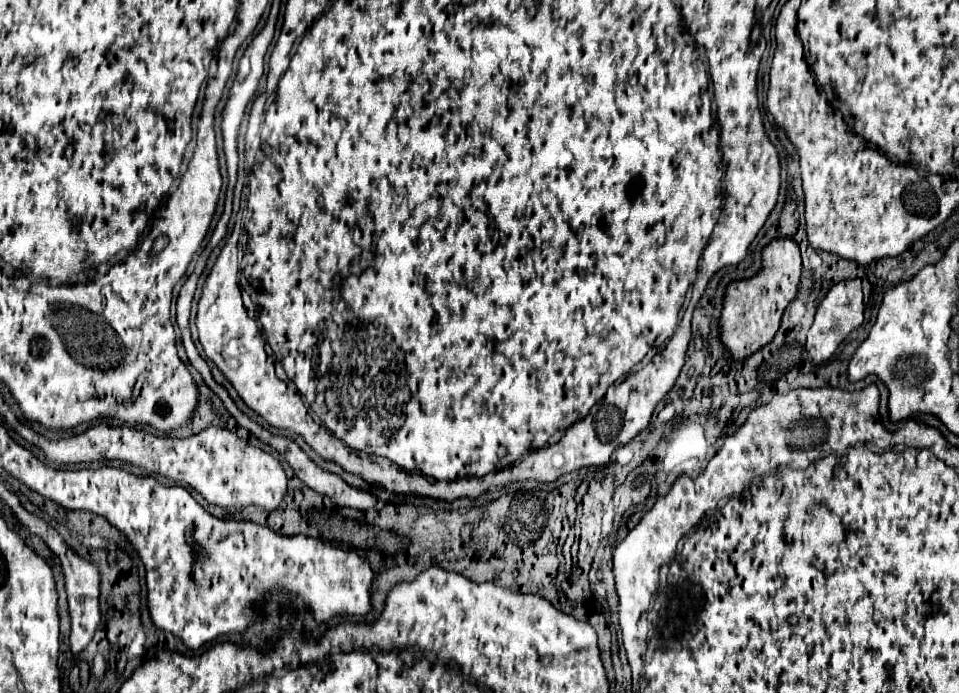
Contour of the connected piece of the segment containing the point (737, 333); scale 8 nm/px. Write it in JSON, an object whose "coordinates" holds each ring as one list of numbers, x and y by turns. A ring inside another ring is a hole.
{"coordinates":[[783,235,775,237,763,249,761,269,755,277,733,281,727,285,719,319,719,343,727,351,727,357,731,361,739,363,773,341,785,307,799,293,799,279,801,279,799,245,791,235]]}

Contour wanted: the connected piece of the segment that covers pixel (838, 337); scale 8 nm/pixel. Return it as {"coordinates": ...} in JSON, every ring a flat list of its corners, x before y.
{"coordinates":[[847,279,847,281,839,281,837,285,833,285,829,293,825,295,825,299,821,301,821,305,817,307,813,327,809,329,809,335,807,335,809,361,813,365,827,363,833,357,833,353,837,351,837,347,841,345,841,341,849,337,849,333,853,333,857,327,861,327,861,323,864,322,864,311,863,289,859,281]]}

